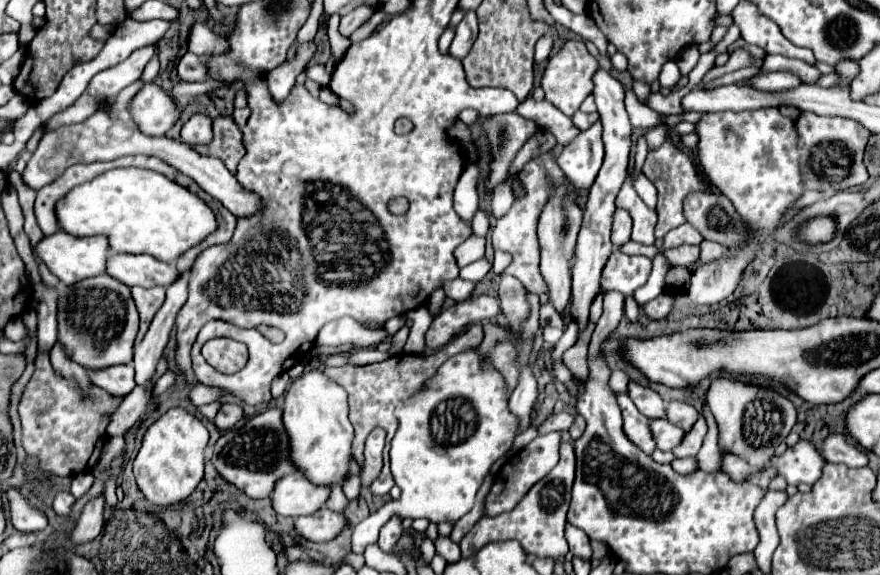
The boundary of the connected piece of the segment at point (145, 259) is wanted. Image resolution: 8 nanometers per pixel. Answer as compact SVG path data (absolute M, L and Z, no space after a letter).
M114 253L114 255L110 255L110 259L106 263L106 275L118 279L120 283L124 283L128 287L134 287L134 285L168 287L170 283L176 281L178 269L154 259L152 255Z

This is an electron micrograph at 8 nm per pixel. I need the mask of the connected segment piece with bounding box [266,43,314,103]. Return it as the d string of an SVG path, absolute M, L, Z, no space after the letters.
M302 43L298 47L298 53L296 53L294 61L282 63L280 67L272 69L266 75L268 89L270 89L270 95L272 95L274 103L282 103L286 99L286 95L290 95L290 89L294 87L296 77L302 73L302 69L306 67L312 53L314 53L314 43Z

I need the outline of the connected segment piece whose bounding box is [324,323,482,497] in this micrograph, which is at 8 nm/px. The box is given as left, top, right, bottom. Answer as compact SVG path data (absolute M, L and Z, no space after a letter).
M478 323L476 325L470 325L462 335L458 335L458 337L454 337L446 347L442 347L442 349L438 349L438 351L434 351L434 353L424 353L424 355L406 355L406 353L400 353L400 357L388 357L386 361L382 361L382 363L372 363L372 365L364 365L364 367L352 367L352 365L344 365L344 367L328 367L328 369L324 369L324 373L326 373L326 377L330 377L330 379L334 379L340 387L344 387L346 389L346 393L348 393L348 407L350 407L350 423L354 425L354 431L356 431L356 437L354 437L354 443L352 443L352 455L354 455L354 459L356 459L356 463L358 465L362 465L362 449L364 449L364 441L366 441L366 435L374 429L374 427L382 427L384 431L386 431L386 447L384 447L384 467L382 467L382 471L380 471L380 475L372 481L372 485L370 485L370 491L372 491L372 495L378 495L378 497L384 497L384 495L388 495L390 493L390 489L394 487L394 479L392 479L392 473L390 473L390 465L388 465L388 445L390 445L390 441L392 441L392 437L394 437L394 433L396 433L396 429L398 429L398 419L396 419L396 415L394 415L394 411L396 411L396 407L398 407L398 403L402 403L402 399L406 399L406 395L412 395L414 391L418 391L428 379L432 379L434 377L434 373L438 371L438 367L446 361L446 359L450 359L450 357L454 357L454 355L458 355L458 353L462 353L462 351L466 351L466 349L470 349L470 347L478 347L478 335L482 335L482 327L478 327Z

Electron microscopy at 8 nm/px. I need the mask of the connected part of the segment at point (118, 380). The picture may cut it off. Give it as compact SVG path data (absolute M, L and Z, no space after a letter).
M116 365L104 371L88 371L88 375L94 385L98 385L114 397L124 397L136 387L132 365Z

